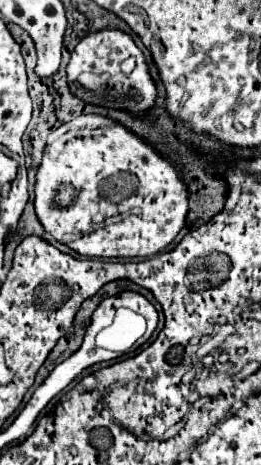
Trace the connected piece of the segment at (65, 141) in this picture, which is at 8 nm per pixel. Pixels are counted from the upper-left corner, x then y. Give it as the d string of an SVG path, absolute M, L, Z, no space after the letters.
M87 113L87 115L79 115L79 117L63 123L53 133L49 133L45 153L43 153L43 161L41 161L39 169L37 169L35 213L37 213L43 229L47 233L51 233L53 239L65 243L67 247L71 247L79 255L85 255L85 257L151 257L151 255L155 255L159 251L163 251L177 237L177 233L185 227L187 207L189 207L187 205L187 183L183 181L183 167L173 165L167 157L157 153L157 145L145 141L137 133L129 131L125 125L121 125L121 123L117 123L117 121L109 119L109 117L97 115L97 113Z

